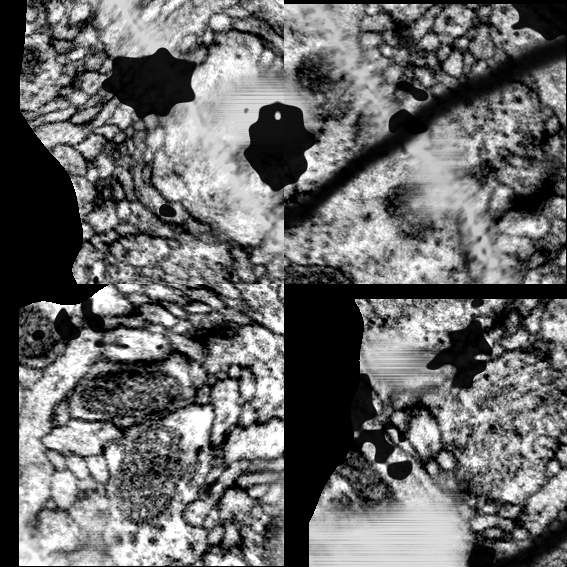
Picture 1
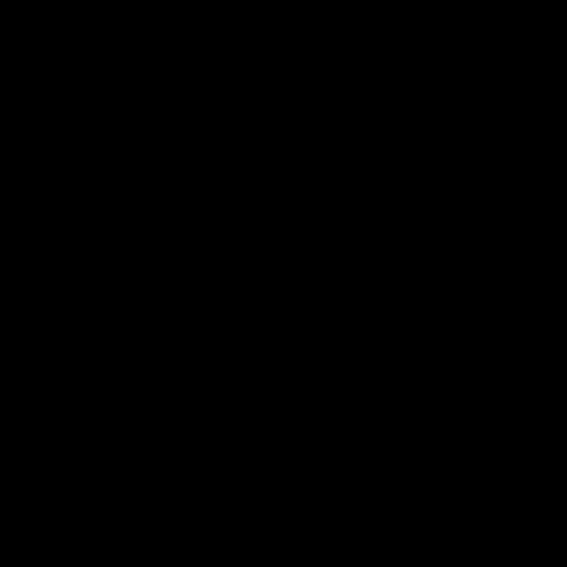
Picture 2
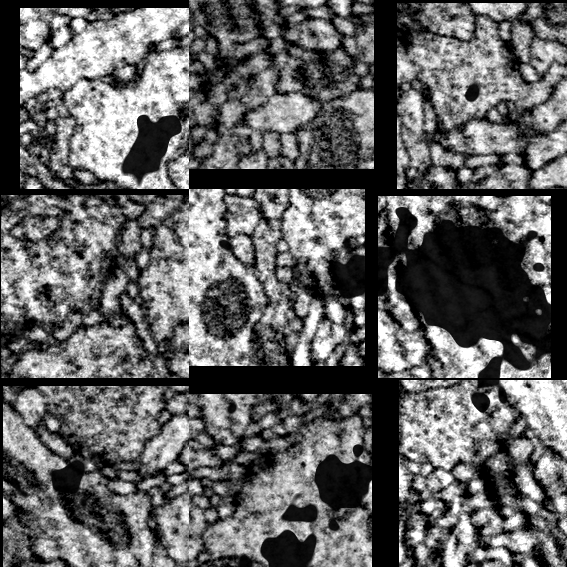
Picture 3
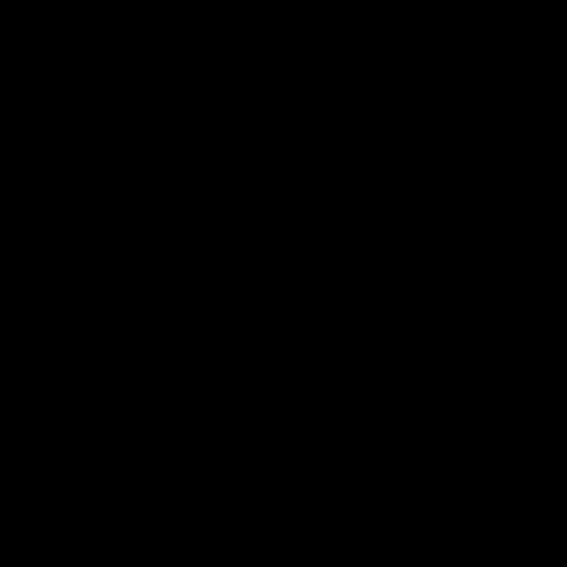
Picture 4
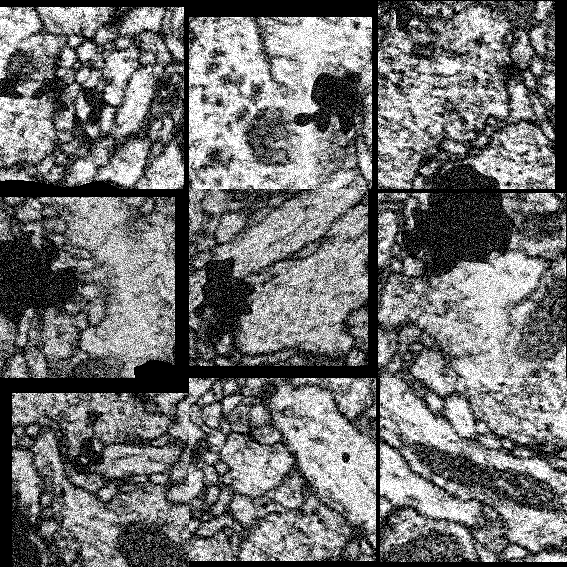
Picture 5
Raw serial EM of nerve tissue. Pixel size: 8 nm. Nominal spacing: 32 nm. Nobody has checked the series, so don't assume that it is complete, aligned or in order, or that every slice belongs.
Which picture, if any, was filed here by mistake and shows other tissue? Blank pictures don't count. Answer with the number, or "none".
none

